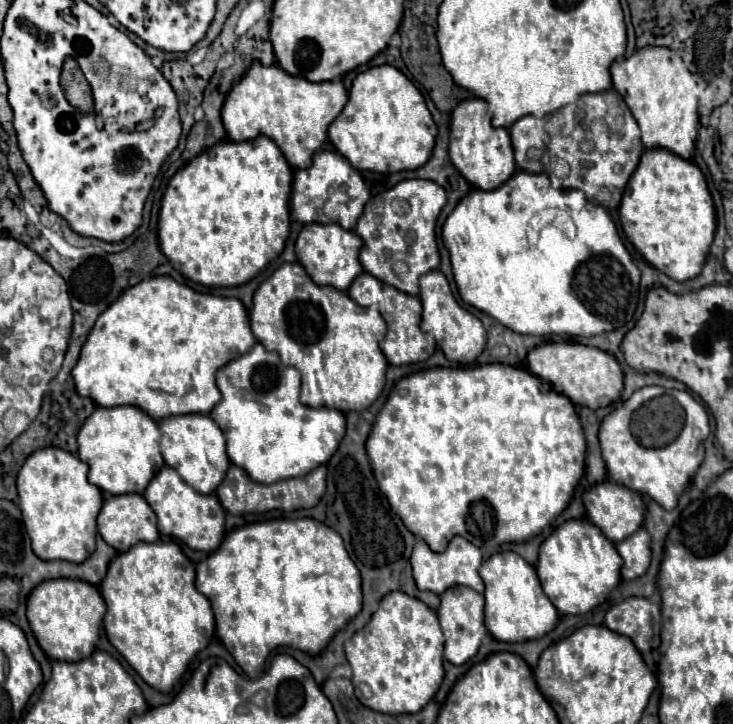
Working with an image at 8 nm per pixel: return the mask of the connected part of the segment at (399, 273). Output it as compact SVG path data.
M404 179L392 189L372 197L356 223L356 233L364 245L360 249L360 263L364 271L386 285L398 287L408 295L418 295L420 275L440 265L436 243L436 219L446 203L446 191L430 179Z

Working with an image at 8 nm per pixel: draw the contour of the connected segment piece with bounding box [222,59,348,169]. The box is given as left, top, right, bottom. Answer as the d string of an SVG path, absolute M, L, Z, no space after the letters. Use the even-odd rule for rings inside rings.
M258 59L252 61L250 69L236 81L226 93L222 105L222 123L232 141L248 141L260 135L270 137L286 161L296 167L310 167L314 151L326 141L328 125L340 115L348 101L348 93L342 81L312 83L302 77L286 73L280 65L262 65Z

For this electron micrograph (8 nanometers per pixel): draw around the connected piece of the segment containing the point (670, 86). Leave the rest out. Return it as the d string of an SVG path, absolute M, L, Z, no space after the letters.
M644 47L610 65L614 89L624 97L642 131L646 149L662 147L690 159L700 125L696 83L676 51L668 47Z

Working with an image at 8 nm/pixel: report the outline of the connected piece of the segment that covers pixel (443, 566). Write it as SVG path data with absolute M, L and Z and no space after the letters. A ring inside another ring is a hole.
M454 537L448 543L444 553L434 553L420 539L416 543L416 547L414 547L414 551L412 551L410 563L412 563L414 579L416 579L418 587L422 587L424 591L434 591L434 593L440 595L442 591L446 591L446 587L454 587L454 585L466 585L466 587L470 587L470 589L474 589L478 593L484 591L484 581L478 575L478 569L480 569L480 563L482 563L482 551L464 537Z

